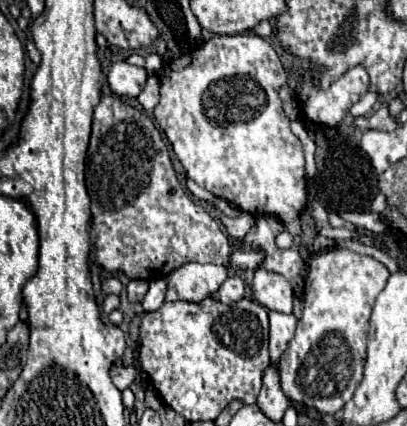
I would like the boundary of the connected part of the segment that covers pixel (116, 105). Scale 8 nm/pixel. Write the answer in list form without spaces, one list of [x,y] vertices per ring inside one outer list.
[[[102,97],[94,109],[92,137],[86,155],[86,187],[92,199],[92,231],[94,261],[114,273],[122,271],[130,279],[152,281],[166,277],[184,263],[228,263],[230,245],[218,221],[196,203],[176,177],[168,147],[154,123],[138,109],[122,103],[118,97]]]

